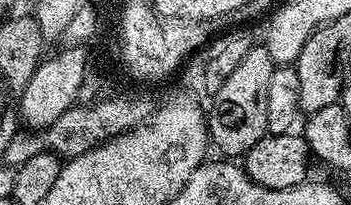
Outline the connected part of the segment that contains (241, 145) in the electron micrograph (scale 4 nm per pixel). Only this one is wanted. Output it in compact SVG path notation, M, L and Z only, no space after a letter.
M255 45L239 61L231 77L223 81L218 91L212 92L213 108L207 111L207 130L214 148L218 147L225 157L243 157L267 134L267 89L274 69L271 53L263 45Z

